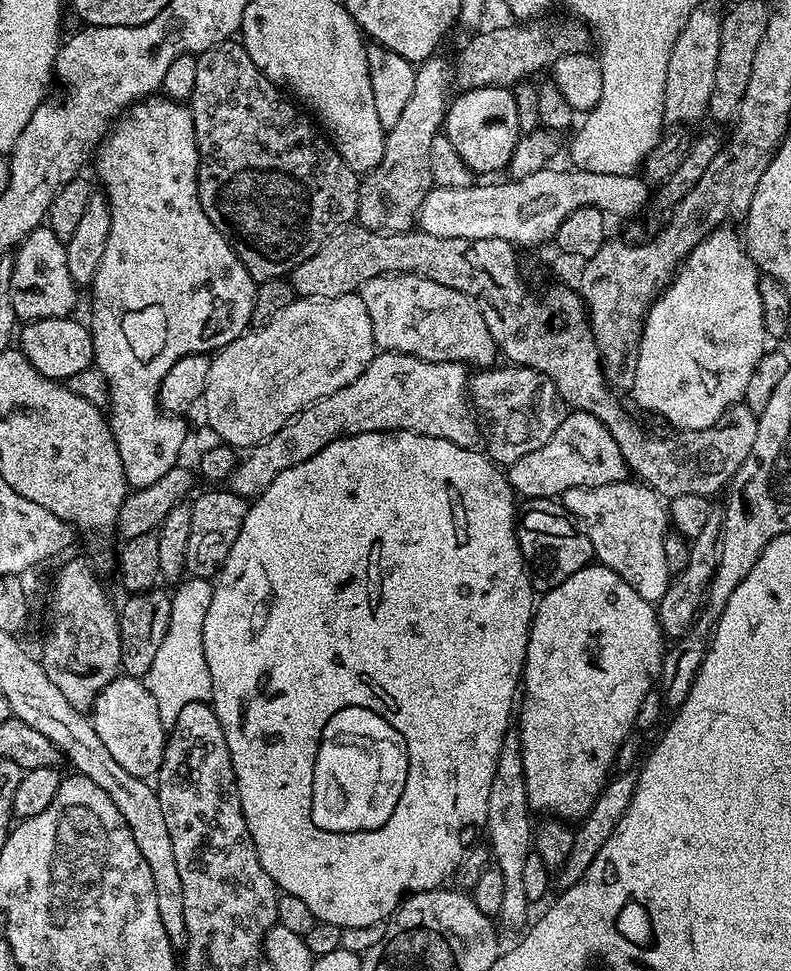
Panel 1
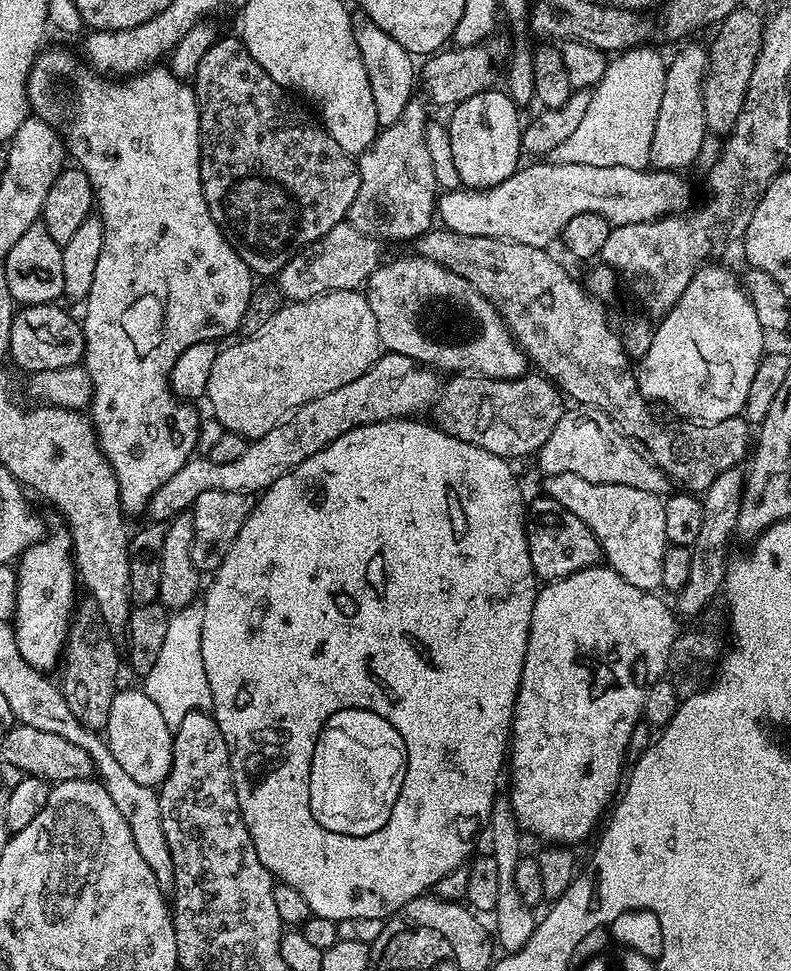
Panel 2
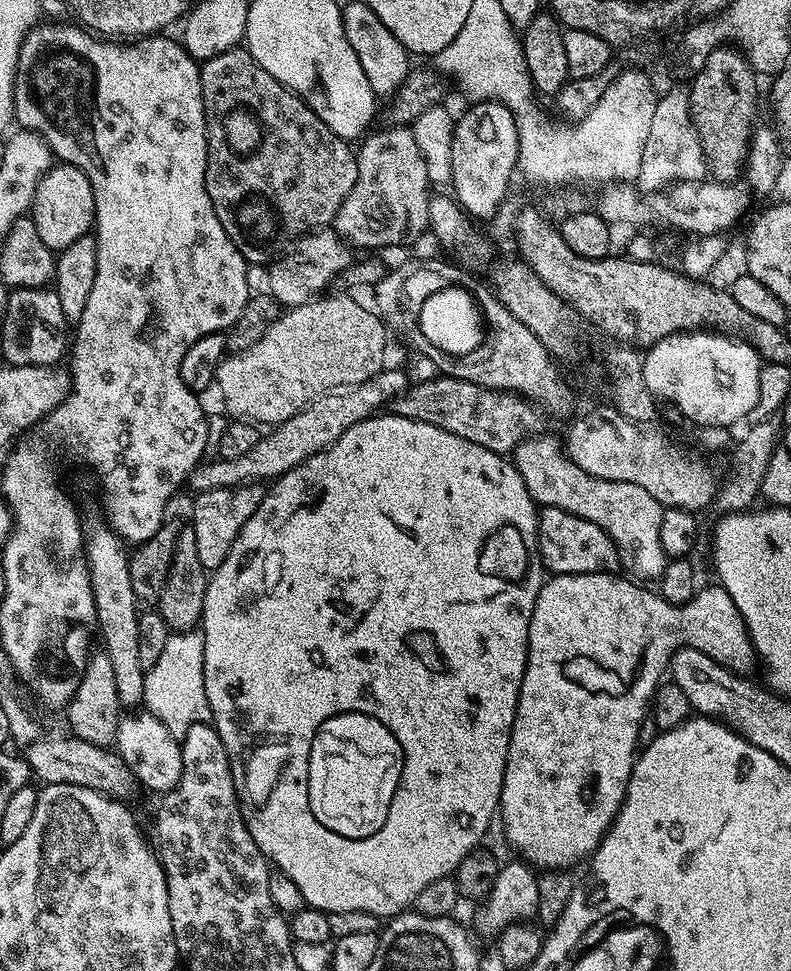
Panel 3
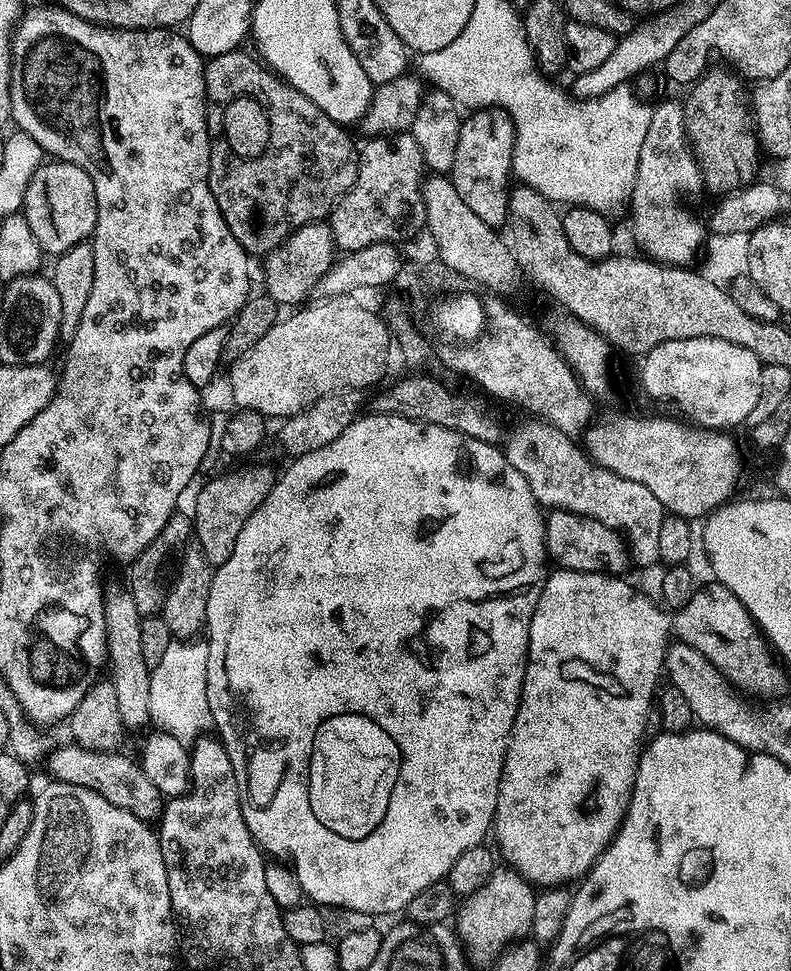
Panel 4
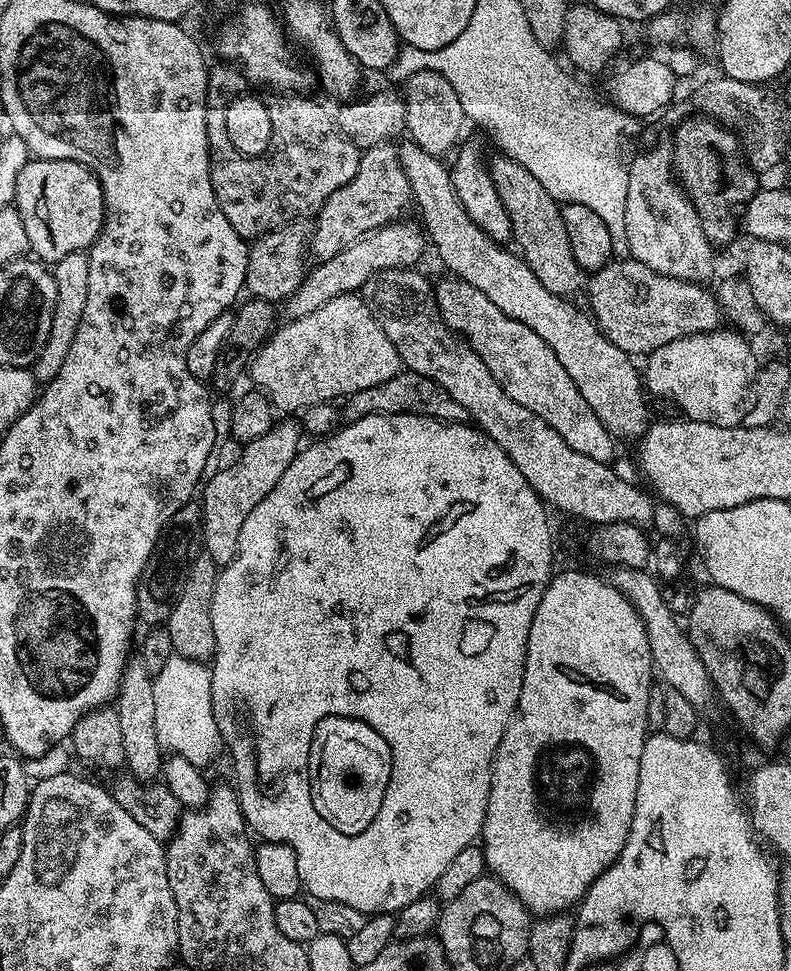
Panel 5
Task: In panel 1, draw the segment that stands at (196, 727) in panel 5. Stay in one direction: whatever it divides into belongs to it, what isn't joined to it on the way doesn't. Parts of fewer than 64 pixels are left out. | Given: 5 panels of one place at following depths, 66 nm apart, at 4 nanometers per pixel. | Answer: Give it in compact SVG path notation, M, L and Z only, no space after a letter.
M188 578L177 583L176 592L171 593L170 626L166 630L166 638L162 638L158 655L154 657L154 666L150 666L146 677L147 688L158 704L162 726L167 730L174 726L178 714L182 714L183 708L190 706L190 702L212 699L210 670L202 650L202 626L206 622L206 610L210 610L212 585L211 579Z

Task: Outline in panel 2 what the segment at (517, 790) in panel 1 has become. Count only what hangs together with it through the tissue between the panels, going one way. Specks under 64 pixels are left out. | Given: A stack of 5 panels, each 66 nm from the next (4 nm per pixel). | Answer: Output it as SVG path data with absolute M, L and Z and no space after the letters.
M496 799L492 807L492 813L488 816L486 828L489 833L492 831L490 854L494 858L494 862L498 862L498 902L494 913L494 919L496 919L494 940L499 947L500 944L504 947L503 951L505 953L511 954L526 946L526 942L530 942L530 936L534 934L538 923L537 913L532 913L535 911L524 901L516 885L516 871L522 855L522 849L520 849L522 829L516 823L516 815L512 813L511 799Z

